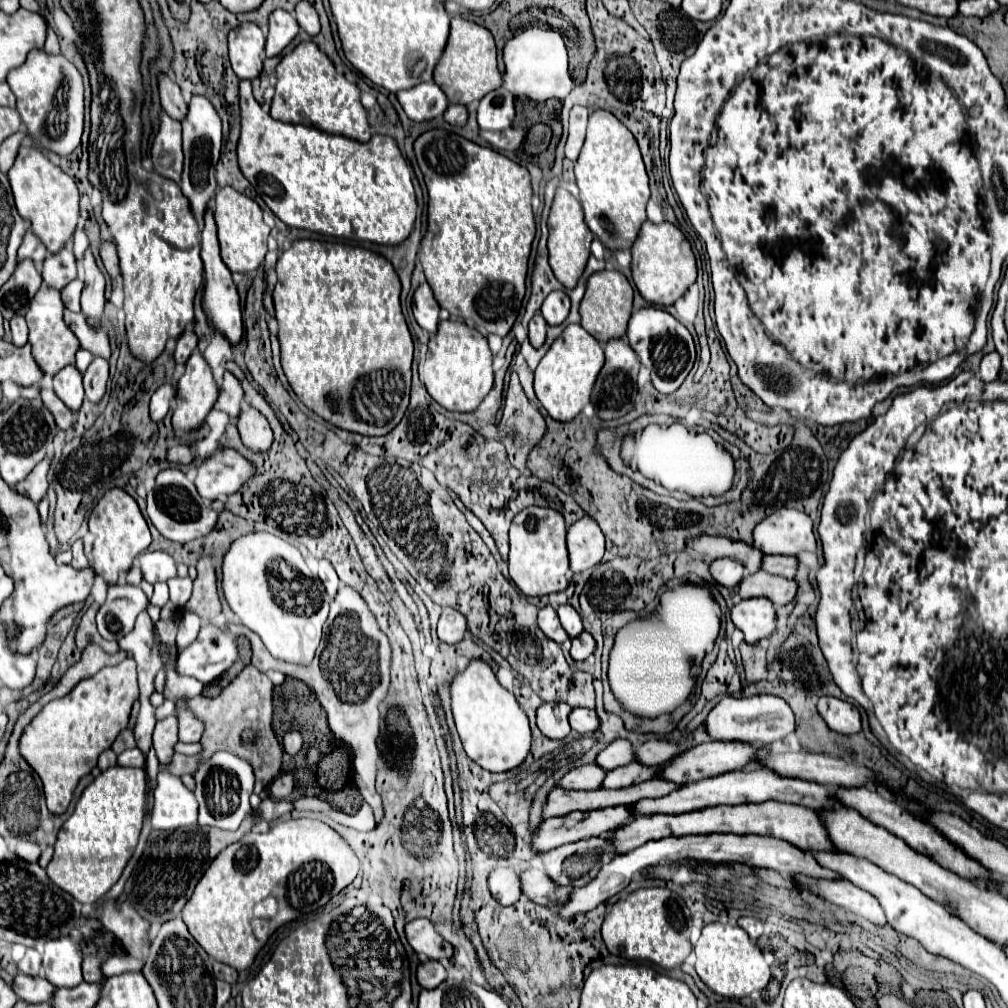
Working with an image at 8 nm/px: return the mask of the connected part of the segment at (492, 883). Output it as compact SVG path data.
M506 865L504 867L498 867L494 869L490 875L488 875L488 889L492 893L492 897L500 903L500 905L512 905L520 899L520 881L518 881L518 875L508 869Z

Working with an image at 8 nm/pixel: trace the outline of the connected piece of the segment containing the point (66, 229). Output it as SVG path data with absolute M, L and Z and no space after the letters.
M32 145L20 147L16 161L8 171L8 179L20 217L32 223L32 233L46 245L48 253L58 253L62 245L72 241L78 227L80 193L74 179L66 175L58 165L52 165L46 153Z

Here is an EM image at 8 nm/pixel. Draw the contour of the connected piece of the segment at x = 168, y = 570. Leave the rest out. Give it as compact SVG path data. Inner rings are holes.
M146 551L138 557L138 561L142 577L152 585L176 577L176 563L166 551Z

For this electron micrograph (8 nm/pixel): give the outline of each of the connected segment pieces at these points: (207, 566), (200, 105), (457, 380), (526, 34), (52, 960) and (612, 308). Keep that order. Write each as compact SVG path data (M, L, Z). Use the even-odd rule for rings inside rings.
M210 555L202 557L196 569L198 569L198 577L194 579L192 597L182 609L178 609L178 617L182 617L186 611L194 611L202 621L212 621L216 615L222 613L218 577L212 557Z
M194 95L188 103L188 117L182 123L184 137L184 173L182 173L182 193L190 201L190 209L198 223L204 221L206 209L210 209L212 195L216 191L216 163L222 145L222 125L212 103L206 97Z
M440 321L436 335L428 341L428 357L426 357L426 363L424 363L424 385L430 393L430 397L434 401L438 401L444 409L462 411L462 413L474 411L494 385L492 353L490 353L486 337L476 329L470 329L462 321Z
M528 27L506 41L502 49L504 87L516 97L528 97L542 103L548 99L564 99L572 91L572 77L568 73L568 53L558 31Z
M72 935L46 941L42 967L52 985L76 987L82 981L82 941Z
M616 269L596 271L586 281L586 293L584 293L584 299L580 303L580 317L582 317L580 325L590 335L594 335L602 345L608 339L624 337L626 323L628 323L630 313L632 313L632 299L634 299L634 291L632 291L628 279L620 271L616 271Z

